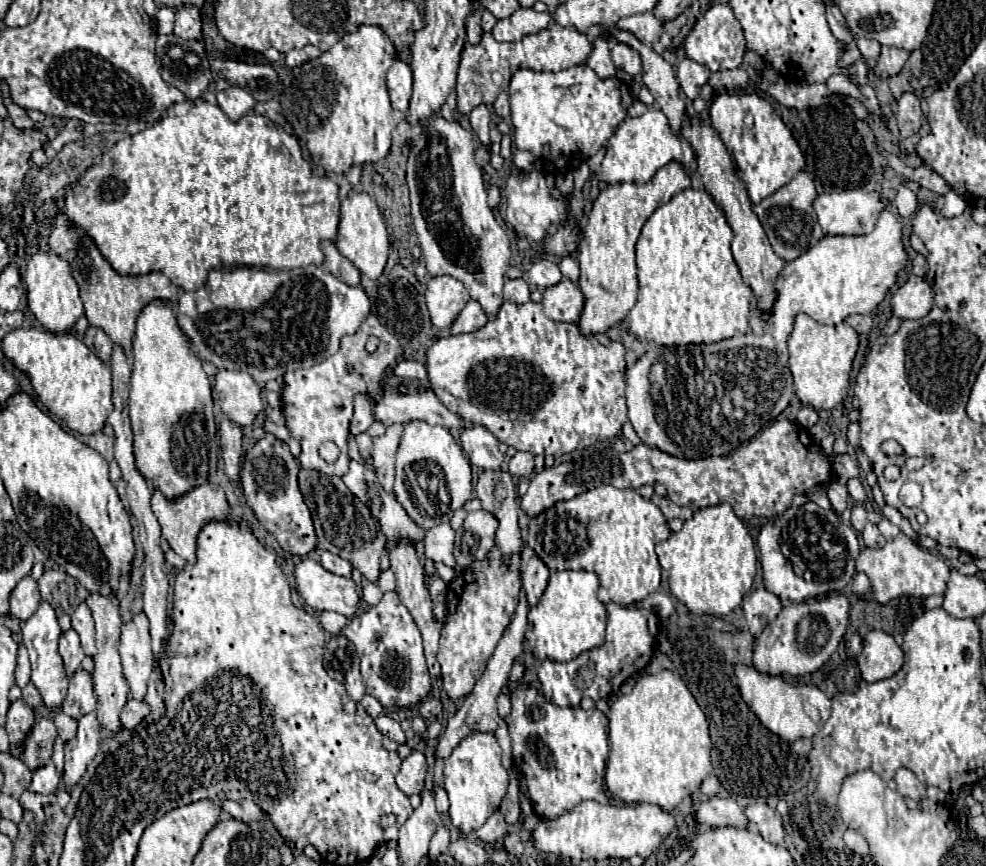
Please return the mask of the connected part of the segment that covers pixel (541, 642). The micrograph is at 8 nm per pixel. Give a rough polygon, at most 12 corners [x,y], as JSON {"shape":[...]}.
{"shape":[[590,571],[552,573],[530,607],[536,659],[600,647],[606,605]]}

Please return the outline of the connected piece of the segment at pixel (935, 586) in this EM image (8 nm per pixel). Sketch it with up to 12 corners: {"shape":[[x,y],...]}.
{"shape":[[900,533],[864,549],[874,599],[944,595],[948,565]]}

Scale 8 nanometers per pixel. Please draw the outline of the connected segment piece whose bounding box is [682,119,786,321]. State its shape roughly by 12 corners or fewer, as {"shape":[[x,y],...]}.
{"shape":[[688,119],[706,191],[724,211],[732,253],[762,319],[776,301],[778,257],[718,133]]}

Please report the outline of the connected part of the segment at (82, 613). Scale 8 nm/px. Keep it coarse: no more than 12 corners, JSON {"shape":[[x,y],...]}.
{"shape":[[86,603],[72,613],[84,653],[96,653],[94,619]]}

